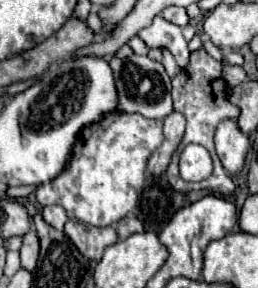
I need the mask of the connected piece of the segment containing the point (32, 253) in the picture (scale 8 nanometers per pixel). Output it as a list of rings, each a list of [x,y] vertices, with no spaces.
[[[30,229],[30,231],[24,235],[22,249],[20,249],[22,269],[26,269],[26,271],[34,271],[34,267],[36,267],[36,261],[38,261],[38,251],[40,251],[40,245],[38,245],[36,231],[34,231],[34,229]]]

